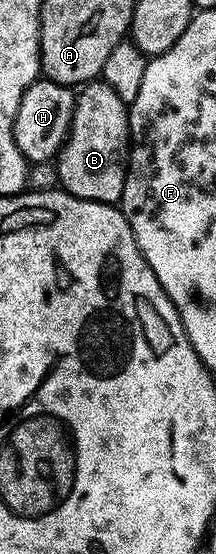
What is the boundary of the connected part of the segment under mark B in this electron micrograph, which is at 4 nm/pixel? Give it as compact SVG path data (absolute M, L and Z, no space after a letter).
M91 81L77 92L74 100L74 112L70 122L70 133L62 146L56 160L58 165L58 182L61 190L67 191L88 201L97 203L121 204L126 180L126 165L130 158L130 113L128 105L120 97L116 97L116 89L112 89L101 81Z

